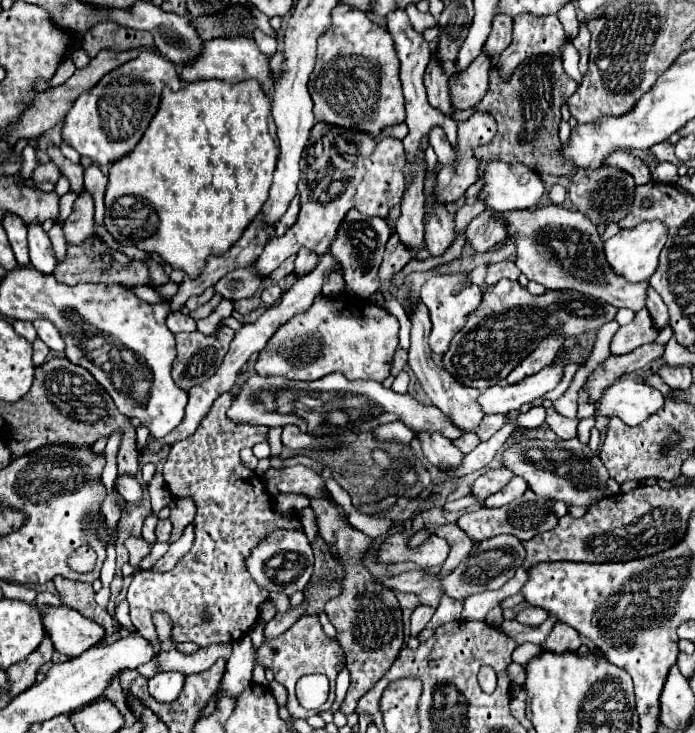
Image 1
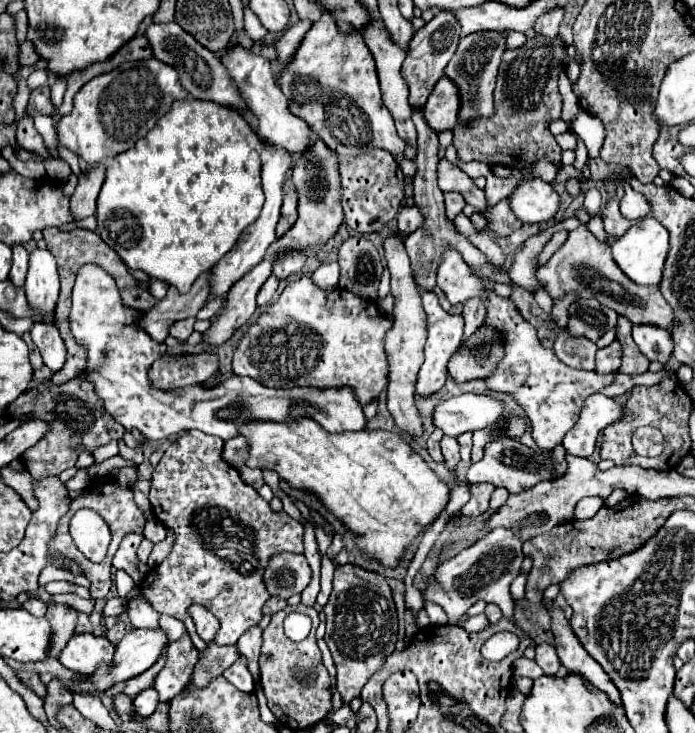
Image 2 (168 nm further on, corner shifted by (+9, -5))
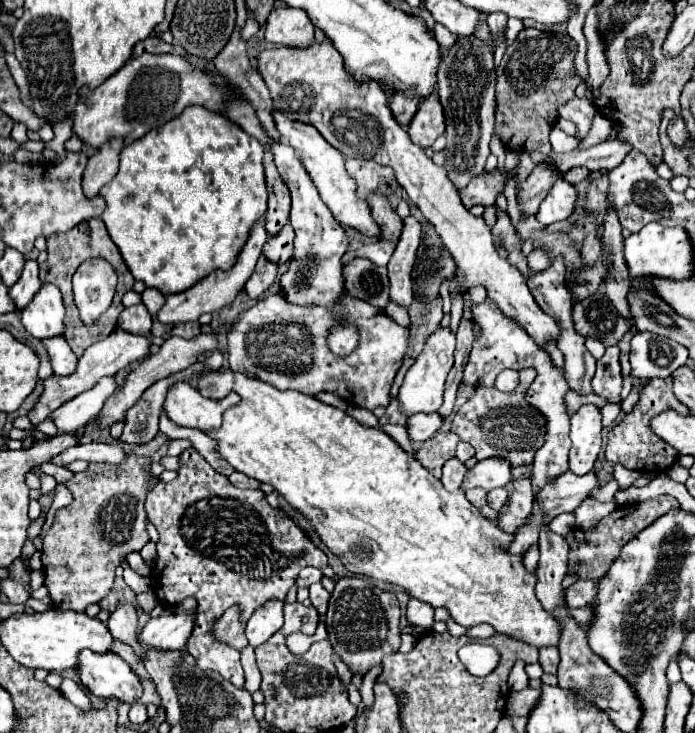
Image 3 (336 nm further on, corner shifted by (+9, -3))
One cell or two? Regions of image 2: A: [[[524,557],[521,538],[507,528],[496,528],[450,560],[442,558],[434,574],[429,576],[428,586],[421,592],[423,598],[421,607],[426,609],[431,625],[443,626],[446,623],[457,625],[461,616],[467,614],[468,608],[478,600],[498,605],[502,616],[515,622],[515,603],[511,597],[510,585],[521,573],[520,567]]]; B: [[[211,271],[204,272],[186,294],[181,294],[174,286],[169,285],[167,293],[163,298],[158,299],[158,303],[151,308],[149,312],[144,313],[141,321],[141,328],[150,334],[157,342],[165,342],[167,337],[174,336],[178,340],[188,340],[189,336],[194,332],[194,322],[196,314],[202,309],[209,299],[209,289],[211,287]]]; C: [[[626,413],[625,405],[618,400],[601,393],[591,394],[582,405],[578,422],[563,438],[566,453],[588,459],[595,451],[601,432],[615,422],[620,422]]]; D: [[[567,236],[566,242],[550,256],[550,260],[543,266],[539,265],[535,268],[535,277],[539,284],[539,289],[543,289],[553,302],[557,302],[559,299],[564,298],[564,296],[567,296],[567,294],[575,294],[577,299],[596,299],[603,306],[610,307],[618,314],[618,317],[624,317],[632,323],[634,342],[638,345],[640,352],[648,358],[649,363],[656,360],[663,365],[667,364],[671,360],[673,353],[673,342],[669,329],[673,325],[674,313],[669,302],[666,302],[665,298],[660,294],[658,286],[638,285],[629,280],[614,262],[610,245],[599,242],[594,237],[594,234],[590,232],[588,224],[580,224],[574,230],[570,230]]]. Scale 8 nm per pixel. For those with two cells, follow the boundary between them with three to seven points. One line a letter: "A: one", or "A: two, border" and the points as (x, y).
A: two, border (422, 604), (425, 601), (436, 603), (445, 613), (447, 622)
B: two, border (194, 317), (185, 317), (175, 321), (167, 329), (169, 334)
C: one
D: two, border (633, 325), (654, 324), (668, 329)

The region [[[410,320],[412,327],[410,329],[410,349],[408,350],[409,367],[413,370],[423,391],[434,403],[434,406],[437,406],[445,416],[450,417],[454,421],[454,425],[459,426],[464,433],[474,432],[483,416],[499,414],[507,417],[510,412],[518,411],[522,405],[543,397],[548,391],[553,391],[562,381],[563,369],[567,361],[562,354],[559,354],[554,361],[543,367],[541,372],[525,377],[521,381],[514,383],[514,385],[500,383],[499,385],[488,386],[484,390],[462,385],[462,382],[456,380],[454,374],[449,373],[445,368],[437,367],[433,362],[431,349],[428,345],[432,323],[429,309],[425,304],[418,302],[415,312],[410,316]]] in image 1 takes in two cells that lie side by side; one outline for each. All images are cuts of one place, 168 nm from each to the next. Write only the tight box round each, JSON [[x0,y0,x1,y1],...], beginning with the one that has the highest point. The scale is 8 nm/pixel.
[[408,302,483,432],[476,354,566,417]]

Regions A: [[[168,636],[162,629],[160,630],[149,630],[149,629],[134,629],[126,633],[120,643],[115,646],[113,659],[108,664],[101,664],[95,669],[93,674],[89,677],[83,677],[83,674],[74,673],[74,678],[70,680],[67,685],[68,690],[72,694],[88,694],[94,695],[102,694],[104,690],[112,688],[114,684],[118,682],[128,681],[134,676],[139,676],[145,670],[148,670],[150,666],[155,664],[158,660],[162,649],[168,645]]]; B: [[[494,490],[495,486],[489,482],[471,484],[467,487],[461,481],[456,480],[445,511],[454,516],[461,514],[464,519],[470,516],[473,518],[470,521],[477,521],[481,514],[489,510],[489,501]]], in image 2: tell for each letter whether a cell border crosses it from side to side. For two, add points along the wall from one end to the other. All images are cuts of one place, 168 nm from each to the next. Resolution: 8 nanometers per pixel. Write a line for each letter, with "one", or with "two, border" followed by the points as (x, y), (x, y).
A: one
B: two, border (469, 487), (469, 497), (458, 513)

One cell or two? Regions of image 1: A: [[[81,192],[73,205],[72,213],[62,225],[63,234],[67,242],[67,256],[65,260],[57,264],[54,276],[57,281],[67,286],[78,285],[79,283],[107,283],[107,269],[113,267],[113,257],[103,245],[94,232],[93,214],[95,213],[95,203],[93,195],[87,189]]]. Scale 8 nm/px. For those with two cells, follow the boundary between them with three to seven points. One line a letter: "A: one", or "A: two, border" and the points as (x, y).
A: two, border (92, 234), (78, 244), (68, 245)

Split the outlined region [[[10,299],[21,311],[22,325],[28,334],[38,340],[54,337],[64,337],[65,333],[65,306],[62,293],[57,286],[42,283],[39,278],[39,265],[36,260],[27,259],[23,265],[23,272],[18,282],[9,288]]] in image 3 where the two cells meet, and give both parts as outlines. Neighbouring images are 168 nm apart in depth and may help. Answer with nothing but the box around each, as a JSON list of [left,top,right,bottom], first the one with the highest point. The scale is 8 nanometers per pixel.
[[9,259,43,311],[21,283,65,340]]

